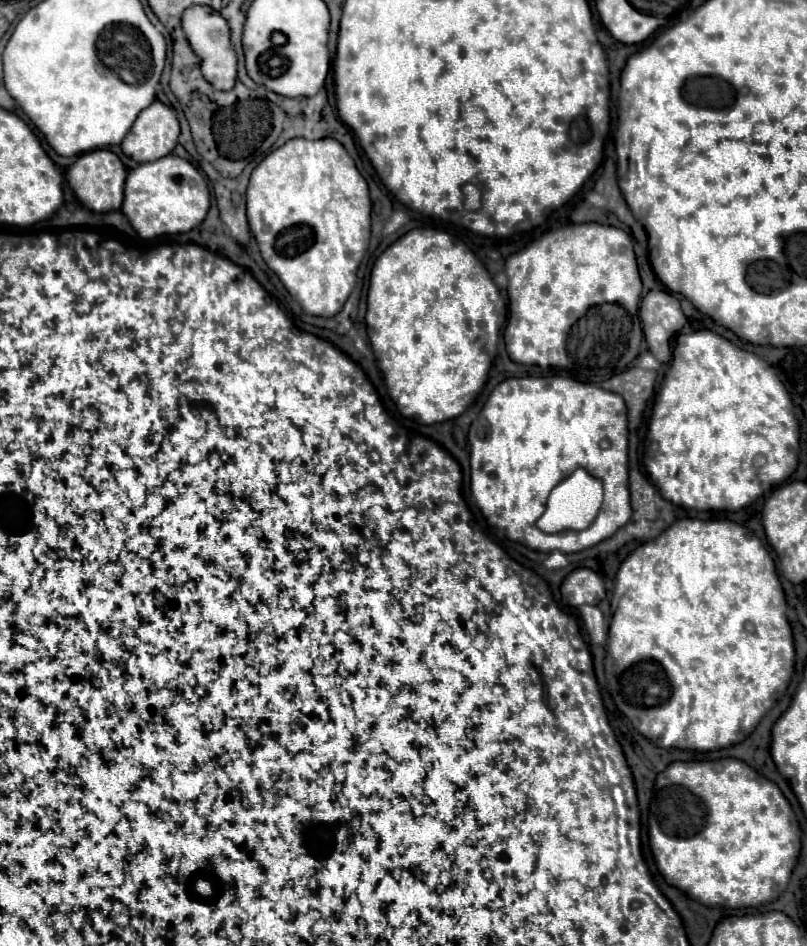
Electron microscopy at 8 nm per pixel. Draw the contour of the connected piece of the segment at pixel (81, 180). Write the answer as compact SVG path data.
M92 150L82 154L66 172L68 184L76 192L78 200L94 210L94 212L106 212L106 210L120 210L122 196L124 196L124 180L126 180L126 168L120 162L120 158L110 150Z

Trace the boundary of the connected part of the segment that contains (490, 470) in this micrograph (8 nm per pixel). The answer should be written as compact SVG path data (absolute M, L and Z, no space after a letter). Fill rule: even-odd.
M564 376L506 378L492 390L480 416L490 426L490 436L478 440L478 420L470 426L471 497L490 526L504 530L510 540L540 552L568 554L610 538L630 520L628 422L626 404L620 394ZM576 464L588 468L592 476L600 476L604 484L600 516L584 532L546 536L534 524L544 514L548 492Z

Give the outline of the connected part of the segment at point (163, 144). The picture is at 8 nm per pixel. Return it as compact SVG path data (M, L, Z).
M154 100L140 112L126 138L122 140L122 152L132 160L144 164L172 154L178 144L180 124L172 108Z

